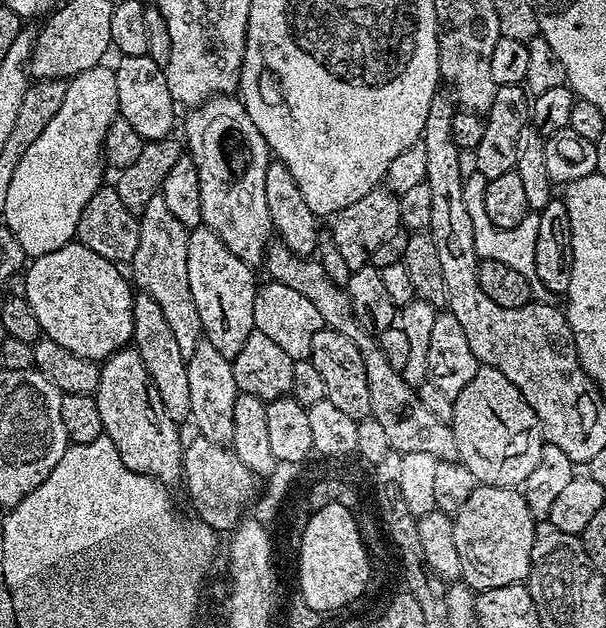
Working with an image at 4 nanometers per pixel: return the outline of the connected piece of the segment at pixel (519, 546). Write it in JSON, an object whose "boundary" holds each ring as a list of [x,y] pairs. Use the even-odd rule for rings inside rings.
{"boundary":[[[479,484],[453,519],[453,539],[461,557],[462,583],[484,592],[526,581],[537,521],[529,514],[529,506],[519,488]]]}

